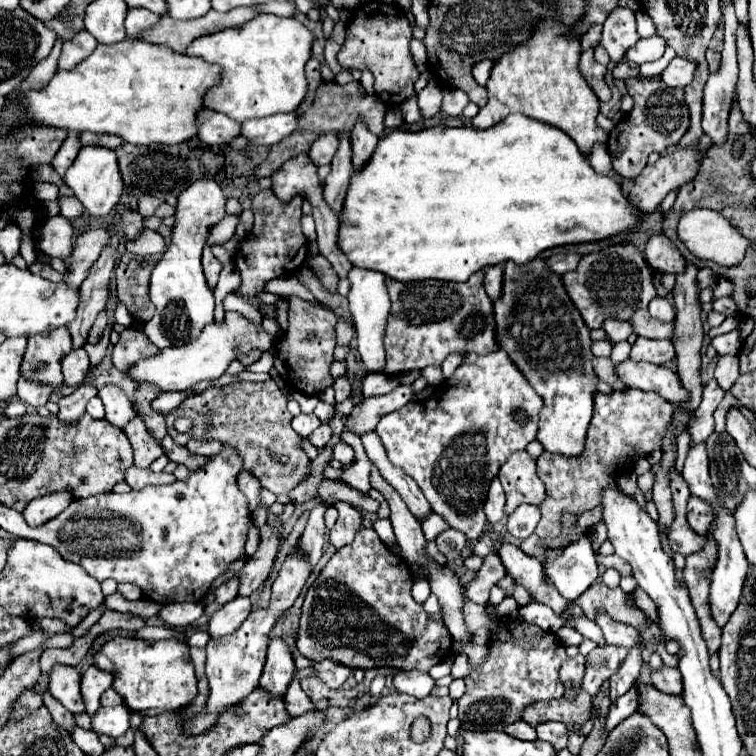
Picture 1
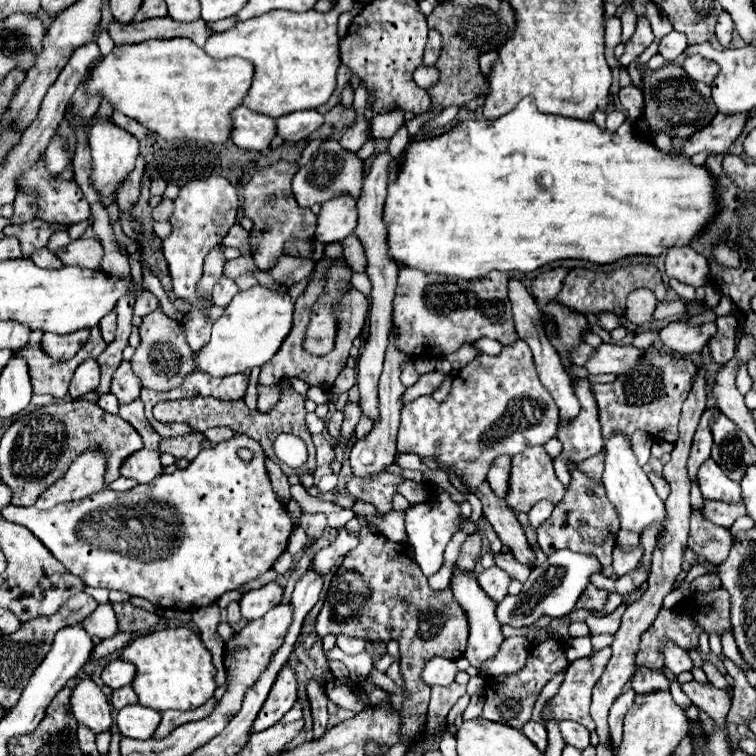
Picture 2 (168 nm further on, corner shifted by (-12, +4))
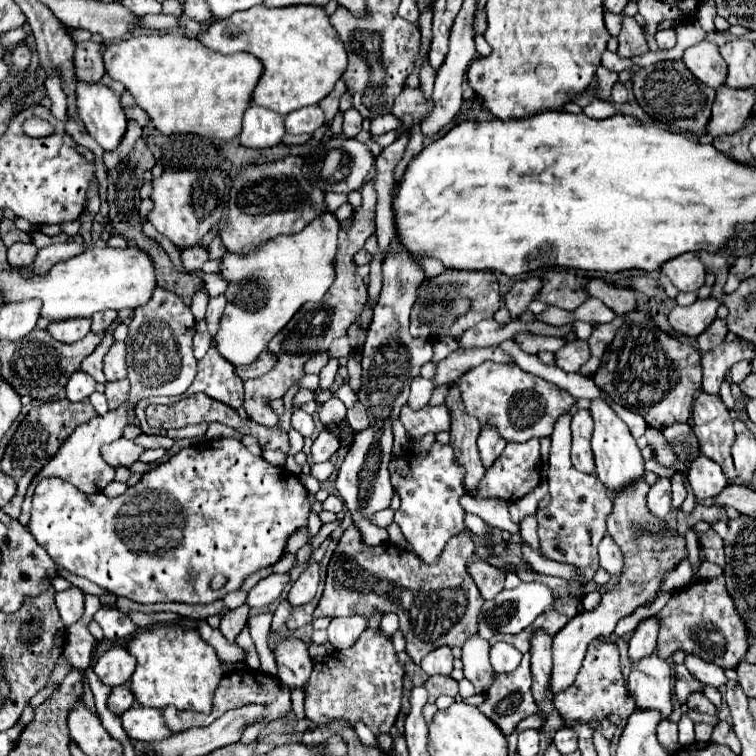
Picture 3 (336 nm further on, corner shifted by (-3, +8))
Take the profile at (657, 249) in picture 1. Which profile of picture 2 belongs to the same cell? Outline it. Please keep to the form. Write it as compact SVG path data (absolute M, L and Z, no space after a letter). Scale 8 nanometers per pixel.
M672 247L666 255L666 275L686 285L702 287L710 281L708 259L696 253L692 247Z

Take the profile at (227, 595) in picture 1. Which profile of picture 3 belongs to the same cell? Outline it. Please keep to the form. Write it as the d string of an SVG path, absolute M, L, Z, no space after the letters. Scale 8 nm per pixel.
M246 604L243 607L237 607L237 609L229 609L221 615L221 633L229 639L229 641L235 641L235 635L243 629L243 625L247 623L247 613L249 613L250 607Z

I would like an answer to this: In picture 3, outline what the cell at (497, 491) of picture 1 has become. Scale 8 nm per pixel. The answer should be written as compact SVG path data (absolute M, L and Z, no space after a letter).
M487 425L487 429L481 431L481 435L477 439L477 447L479 447L479 455L481 455L485 469L491 467L491 461L495 461L501 455L505 445L507 445L507 441L503 441L503 437L499 437L495 433L495 429L491 429L489 425Z

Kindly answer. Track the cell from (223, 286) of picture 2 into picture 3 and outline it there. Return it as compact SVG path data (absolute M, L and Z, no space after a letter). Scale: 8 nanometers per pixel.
M219 295L219 297L211 297L209 299L209 305L207 305L207 327L209 327L209 333L215 335L215 329L219 329L219 317L225 309L225 295Z

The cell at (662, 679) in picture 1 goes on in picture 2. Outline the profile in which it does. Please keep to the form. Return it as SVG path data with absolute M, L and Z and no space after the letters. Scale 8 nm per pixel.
M696 681L684 683L682 691L692 699L692 703L698 709L708 713L718 725L722 725L726 721L726 715L730 711L730 699L728 699L726 691L720 691L714 685L702 685Z

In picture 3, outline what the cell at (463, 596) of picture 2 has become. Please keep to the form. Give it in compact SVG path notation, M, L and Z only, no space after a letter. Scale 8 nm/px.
M477 633L471 635L463 645L463 673L475 685L475 693L485 693L495 677L489 663L489 641L481 639Z

